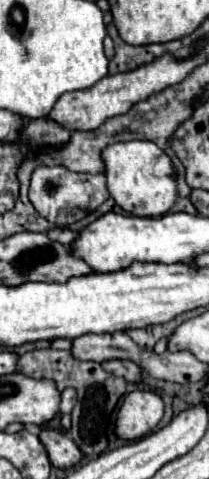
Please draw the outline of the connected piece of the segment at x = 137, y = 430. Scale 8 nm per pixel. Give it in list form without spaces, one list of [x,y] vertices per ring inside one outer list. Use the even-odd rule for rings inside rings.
[[[152,390],[130,392],[116,418],[116,436],[124,440],[138,440],[150,434],[164,416],[164,400]]]

